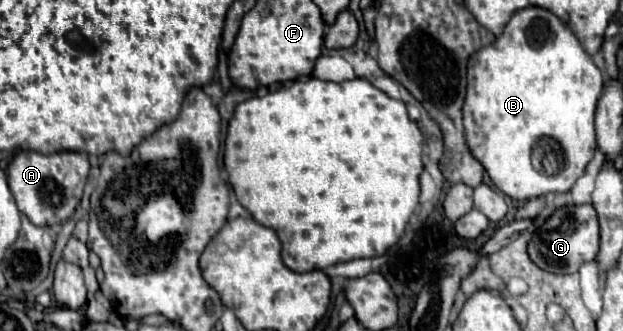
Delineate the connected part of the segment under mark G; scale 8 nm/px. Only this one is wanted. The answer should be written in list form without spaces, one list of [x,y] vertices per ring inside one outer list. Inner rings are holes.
[[[591,204],[557,208],[535,232],[527,246],[529,258],[543,270],[553,274],[573,274],[581,264],[591,262],[599,252],[599,222]]]

